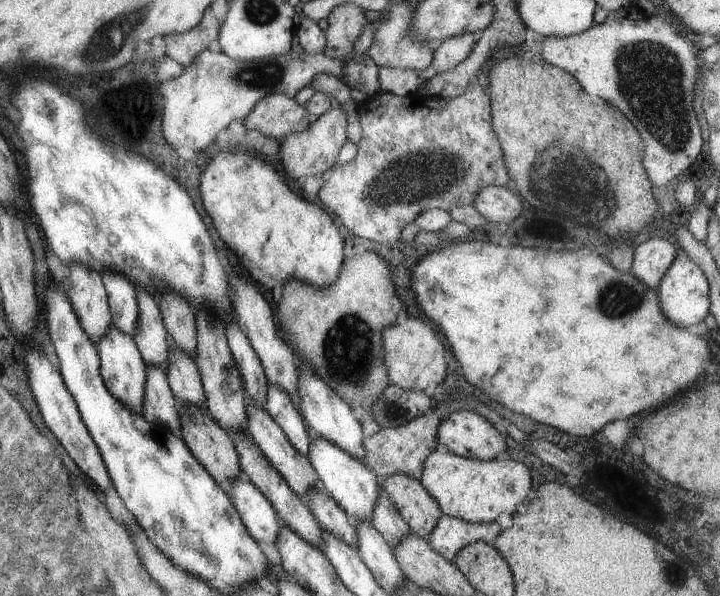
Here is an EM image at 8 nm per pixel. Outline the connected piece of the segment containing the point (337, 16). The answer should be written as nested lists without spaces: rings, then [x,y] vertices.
[[[354,2],[335,6],[327,16],[326,44],[322,54],[328,58],[345,60],[353,54],[354,44],[365,26],[362,8]]]

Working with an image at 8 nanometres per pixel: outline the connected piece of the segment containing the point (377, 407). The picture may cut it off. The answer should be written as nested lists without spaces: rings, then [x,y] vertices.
[[[389,384],[373,402],[370,412],[373,420],[383,429],[402,425],[431,411],[435,402],[423,391],[402,389]]]

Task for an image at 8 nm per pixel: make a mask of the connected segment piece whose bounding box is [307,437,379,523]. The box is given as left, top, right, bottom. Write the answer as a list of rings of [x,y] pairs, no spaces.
[[[322,437],[310,441],[307,458],[317,473],[319,486],[343,509],[343,512],[361,523],[369,522],[378,499],[379,481],[373,472]]]

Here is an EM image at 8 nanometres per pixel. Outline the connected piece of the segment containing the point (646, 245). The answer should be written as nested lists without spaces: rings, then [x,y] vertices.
[[[655,236],[650,240],[645,240],[645,242],[639,244],[637,247],[633,246],[630,273],[637,278],[638,281],[641,281],[643,285],[648,286],[650,289],[655,289],[675,257],[673,244],[670,244],[660,236]]]

